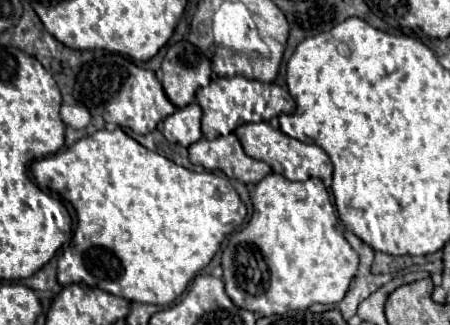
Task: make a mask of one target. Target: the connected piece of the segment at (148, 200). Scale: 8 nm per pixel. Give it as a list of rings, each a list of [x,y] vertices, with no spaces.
[[[123,129],[95,131],[65,151],[33,161],[31,173],[39,187],[61,195],[77,211],[73,247],[65,249],[58,260],[59,283],[85,283],[137,303],[173,303],[193,277],[209,265],[227,233],[237,229],[247,215],[245,205],[227,177],[207,171],[197,173],[175,165],[167,157],[145,149]]]

